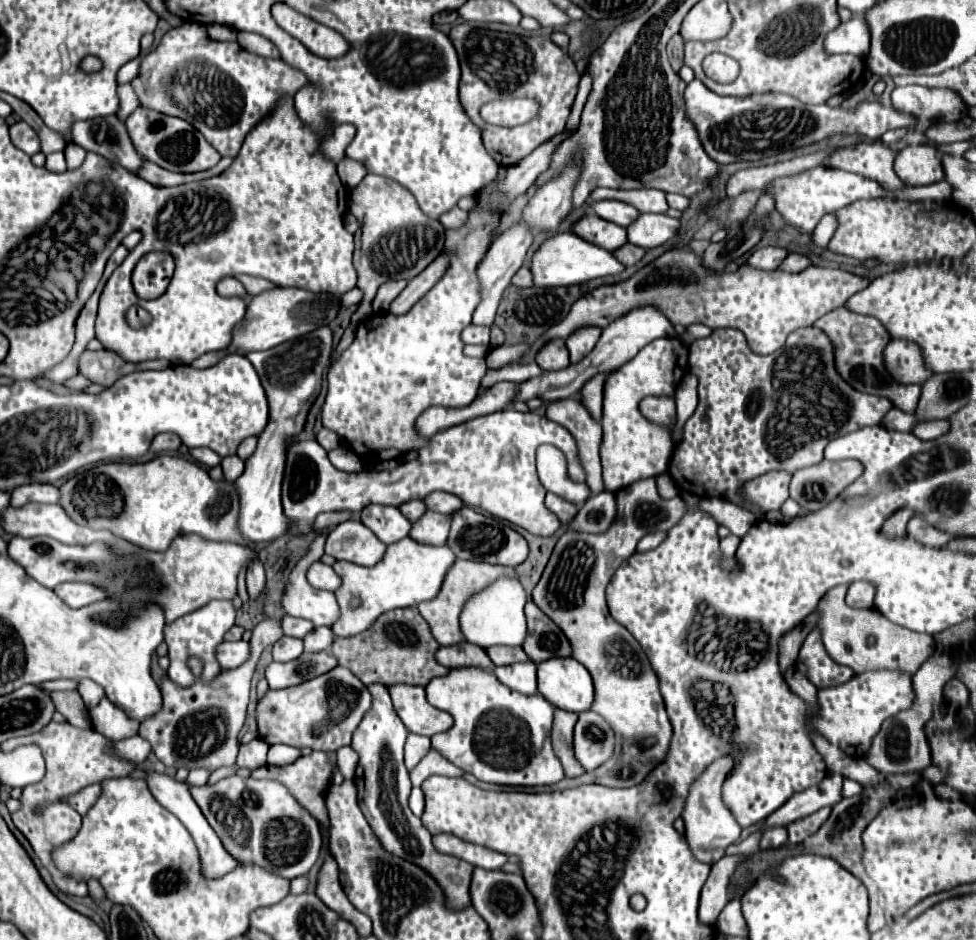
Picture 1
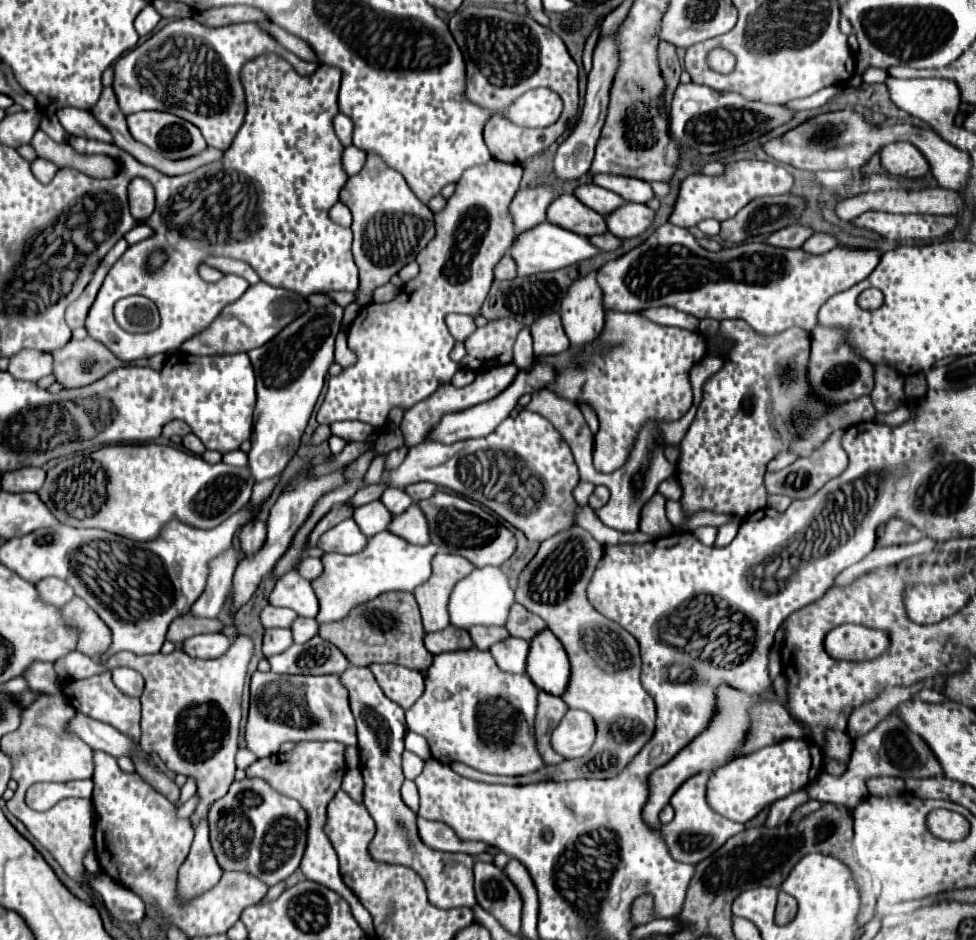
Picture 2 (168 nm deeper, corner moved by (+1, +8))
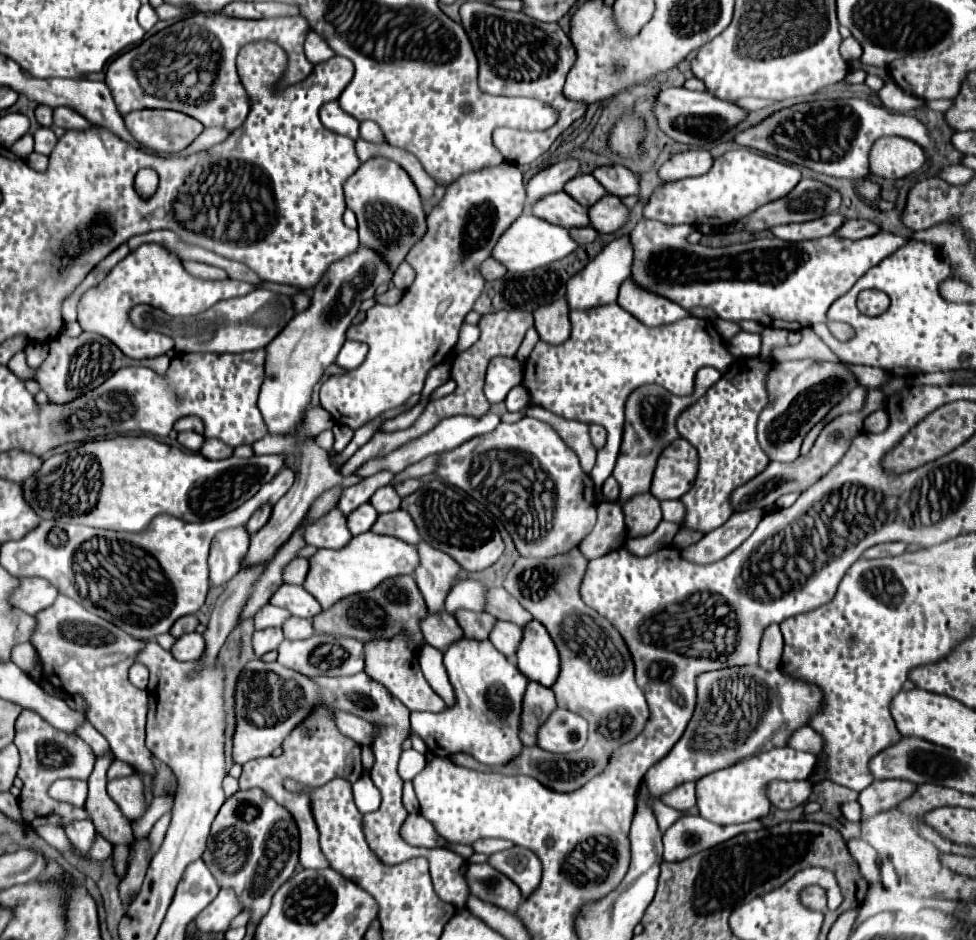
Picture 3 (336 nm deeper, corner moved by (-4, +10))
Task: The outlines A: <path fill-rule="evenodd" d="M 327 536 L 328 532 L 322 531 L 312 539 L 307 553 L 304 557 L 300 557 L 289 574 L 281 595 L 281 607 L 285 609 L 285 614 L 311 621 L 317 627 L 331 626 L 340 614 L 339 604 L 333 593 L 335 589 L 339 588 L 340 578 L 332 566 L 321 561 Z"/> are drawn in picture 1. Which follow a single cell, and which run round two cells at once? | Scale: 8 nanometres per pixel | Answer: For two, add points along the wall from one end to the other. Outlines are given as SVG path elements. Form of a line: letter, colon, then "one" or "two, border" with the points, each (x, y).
A: two, border (320, 560), (313, 562), (308, 567), (305, 571), (305, 578), (312, 586), (332, 592)

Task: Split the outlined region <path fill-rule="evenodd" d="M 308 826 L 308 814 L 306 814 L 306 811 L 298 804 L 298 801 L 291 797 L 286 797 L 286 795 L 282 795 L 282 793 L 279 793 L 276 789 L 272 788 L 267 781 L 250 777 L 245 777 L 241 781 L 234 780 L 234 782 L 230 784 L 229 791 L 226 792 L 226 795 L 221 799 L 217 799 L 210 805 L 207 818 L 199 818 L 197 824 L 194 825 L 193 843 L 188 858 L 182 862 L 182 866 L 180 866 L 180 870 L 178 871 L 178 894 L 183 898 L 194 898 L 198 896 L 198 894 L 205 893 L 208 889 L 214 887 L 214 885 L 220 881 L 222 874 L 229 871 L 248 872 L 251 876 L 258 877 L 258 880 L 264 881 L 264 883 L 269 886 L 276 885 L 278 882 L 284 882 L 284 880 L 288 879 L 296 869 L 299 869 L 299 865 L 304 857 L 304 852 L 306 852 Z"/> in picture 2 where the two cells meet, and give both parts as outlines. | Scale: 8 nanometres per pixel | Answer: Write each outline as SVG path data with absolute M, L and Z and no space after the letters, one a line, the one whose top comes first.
M245 777L241 781L234 780L234 782L230 784L229 791L226 792L226 795L224 795L221 799L217 799L210 805L209 812L207 813L207 821L209 822L210 843L212 844L212 850L214 851L218 864L220 864L220 867L222 867L222 870L225 872L248 872L251 876L256 876L258 877L258 880L262 880L267 885L272 886L276 885L278 882L284 882L284 880L288 879L296 871L296 869L299 869L299 865L304 857L304 852L306 852L309 826L308 814L306 814L306 811L304 811L301 805L298 804L298 801L292 799L291 797L286 797L286 795L282 795L282 793L279 793L276 789L272 788L267 781L250 777Z
M199 818L193 831L193 843L188 858L182 862L178 871L178 894L183 898L194 898L205 893L225 873L212 850L207 818Z

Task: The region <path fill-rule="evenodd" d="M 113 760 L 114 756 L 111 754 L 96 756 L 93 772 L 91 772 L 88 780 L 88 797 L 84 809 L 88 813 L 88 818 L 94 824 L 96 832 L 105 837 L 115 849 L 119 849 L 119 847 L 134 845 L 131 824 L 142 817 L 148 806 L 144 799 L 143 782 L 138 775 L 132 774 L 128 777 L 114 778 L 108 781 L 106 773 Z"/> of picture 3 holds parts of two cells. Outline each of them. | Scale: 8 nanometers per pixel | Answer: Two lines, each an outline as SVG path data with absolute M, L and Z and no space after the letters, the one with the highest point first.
M103 754L96 756L96 763L88 780L88 797L84 809L94 824L96 832L105 837L115 849L133 846L132 822L123 815L118 805L109 797L106 785L107 771L114 756Z
M136 774L110 779L106 790L112 801L131 822L139 820L148 807L144 799L142 779Z

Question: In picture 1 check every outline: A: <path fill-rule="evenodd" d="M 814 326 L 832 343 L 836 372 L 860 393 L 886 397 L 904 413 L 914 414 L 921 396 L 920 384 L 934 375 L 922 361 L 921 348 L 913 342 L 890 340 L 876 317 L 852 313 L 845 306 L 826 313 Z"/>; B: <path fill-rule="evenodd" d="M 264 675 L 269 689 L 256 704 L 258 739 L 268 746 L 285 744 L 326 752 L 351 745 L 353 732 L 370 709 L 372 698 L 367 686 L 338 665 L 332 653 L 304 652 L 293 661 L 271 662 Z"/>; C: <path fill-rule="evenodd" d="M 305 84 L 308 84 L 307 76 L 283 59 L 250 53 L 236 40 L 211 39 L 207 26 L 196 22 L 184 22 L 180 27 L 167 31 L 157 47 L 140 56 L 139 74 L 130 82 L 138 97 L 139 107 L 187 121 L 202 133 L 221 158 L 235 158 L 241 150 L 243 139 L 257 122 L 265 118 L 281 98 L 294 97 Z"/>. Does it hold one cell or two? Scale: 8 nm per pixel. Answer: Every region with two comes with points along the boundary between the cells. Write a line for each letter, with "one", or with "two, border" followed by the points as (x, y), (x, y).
A: two, border (890, 340), (882, 351), (882, 361), (887, 372), (900, 384), (915, 383), (919, 385)
B: two, border (338, 666), (292, 686), (269, 688)
C: one

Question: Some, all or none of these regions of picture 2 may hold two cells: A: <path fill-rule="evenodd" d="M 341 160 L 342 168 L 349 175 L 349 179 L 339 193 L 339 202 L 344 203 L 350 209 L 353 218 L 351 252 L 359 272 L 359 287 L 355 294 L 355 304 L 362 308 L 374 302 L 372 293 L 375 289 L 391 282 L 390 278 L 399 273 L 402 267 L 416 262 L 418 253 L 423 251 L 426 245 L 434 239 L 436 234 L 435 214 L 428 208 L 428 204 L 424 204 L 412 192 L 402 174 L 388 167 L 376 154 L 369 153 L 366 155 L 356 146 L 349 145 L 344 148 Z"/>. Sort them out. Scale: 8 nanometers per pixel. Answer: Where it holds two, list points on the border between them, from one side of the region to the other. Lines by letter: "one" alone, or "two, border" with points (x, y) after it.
A: two, border (366, 155), (361, 168), (349, 176)

